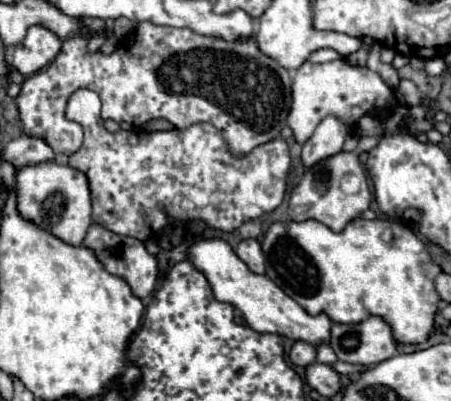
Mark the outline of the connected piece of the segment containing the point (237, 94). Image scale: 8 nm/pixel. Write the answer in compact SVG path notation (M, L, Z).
M140 22L140 24L134 28L134 32L132 32L128 38L124 38L124 40L120 42L120 46L116 48L116 52L110 54L110 56L104 56L102 52L88 54L86 42L88 42L86 36L74 36L74 38L66 40L66 42L62 44L62 50L60 50L60 54L56 56L56 60L54 60L46 70L32 74L32 76L22 84L22 90L20 90L18 98L16 98L18 110L20 110L20 122L22 122L24 132L30 134L30 136L40 136L40 138L44 138L44 140L56 150L56 154L66 154L66 156L70 156L70 154L74 154L74 152L80 148L80 144L82 144L82 126L76 124L76 122L68 122L68 120L64 118L64 108L66 108L68 96L70 96L72 92L76 92L78 88L94 90L94 92L100 96L100 100L102 100L102 118L104 118L104 120L110 118L110 120L116 120L116 122L128 122L128 124L132 124L132 126L142 126L142 124L146 124L146 122L150 122L150 120L154 120L154 118L164 118L164 120L172 122L176 128L188 128L188 126L192 126L192 124L196 124L196 122L210 122L212 126L216 126L216 128L220 130L220 134L224 136L224 140L226 140L226 144L228 144L230 154L236 156L236 158L242 158L242 156L250 154L250 152L252 152L256 146L260 146L260 144L266 144L266 142L272 142L272 140L282 138L280 132L282 132L282 128L286 126L288 110L292 108L292 90L290 90L290 88L292 88L292 76L290 76L290 72L288 72L286 68L282 68L274 58L268 58L268 56L256 46L256 40L254 40L254 38L248 38L248 40L244 40L244 42L228 42L228 40L224 40L224 38L212 38L212 36L196 34L196 32L188 30L188 28L170 28L170 26L156 26L156 24L150 24L150 22Z

